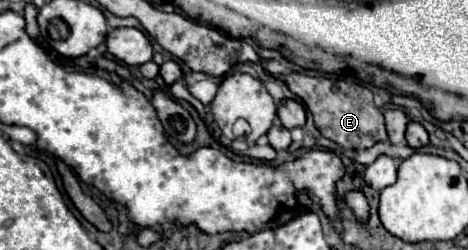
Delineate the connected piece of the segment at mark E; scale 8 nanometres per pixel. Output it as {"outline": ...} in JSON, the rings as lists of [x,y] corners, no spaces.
{"outline":[[[292,73],[280,77],[286,81],[288,89],[298,95],[314,117],[316,129],[330,141],[342,145],[344,149],[368,149],[378,141],[386,141],[386,127],[382,111],[374,105],[372,93],[364,85],[346,83],[330,77],[306,77],[302,73]]]}

